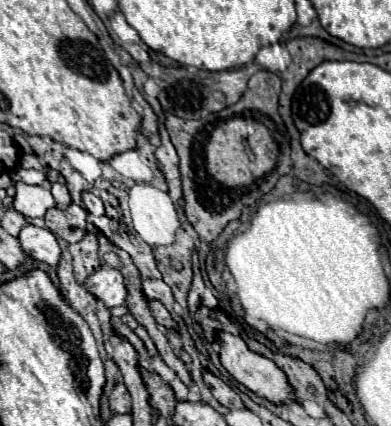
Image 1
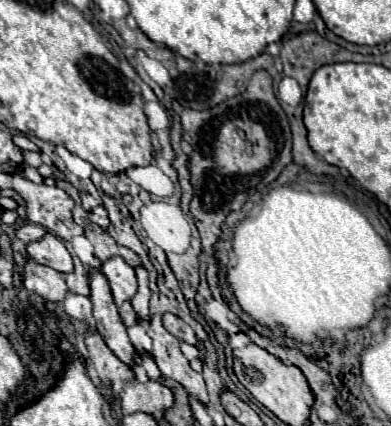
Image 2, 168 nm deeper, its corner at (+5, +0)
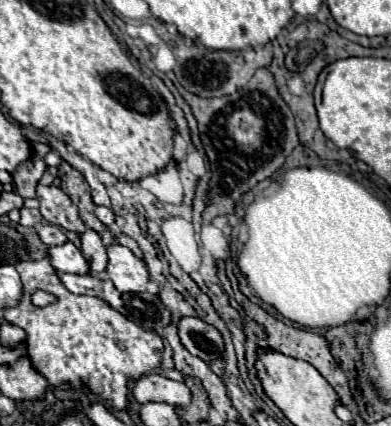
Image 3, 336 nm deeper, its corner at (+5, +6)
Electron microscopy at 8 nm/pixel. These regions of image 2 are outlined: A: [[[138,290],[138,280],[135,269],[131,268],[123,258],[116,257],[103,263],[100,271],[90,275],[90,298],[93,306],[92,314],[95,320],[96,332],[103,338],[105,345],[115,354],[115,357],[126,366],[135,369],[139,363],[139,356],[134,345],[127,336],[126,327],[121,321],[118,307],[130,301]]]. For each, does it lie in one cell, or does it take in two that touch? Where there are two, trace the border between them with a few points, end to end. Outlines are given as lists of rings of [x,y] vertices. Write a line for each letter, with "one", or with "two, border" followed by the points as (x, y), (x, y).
A: two, border (100, 271), (110, 287), (112, 300), (118, 306)

